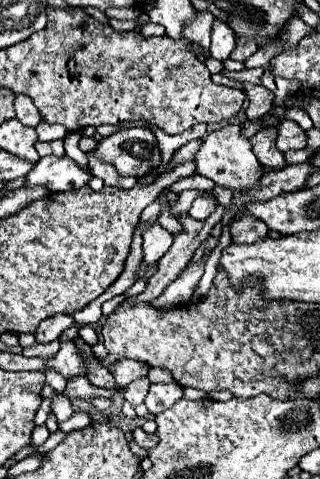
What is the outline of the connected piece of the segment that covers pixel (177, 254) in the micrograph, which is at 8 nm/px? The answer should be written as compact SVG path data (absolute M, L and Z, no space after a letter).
M218 205L218 209L204 221L196 221L188 215L180 217L178 221L184 225L184 231L174 235L174 243L168 249L168 253L158 261L158 271L148 279L148 285L142 293L128 297L126 301L134 305L134 301L144 301L150 303L152 299L156 299L158 295L162 295L162 291L176 279L180 277L180 273L186 269L186 265L190 263L194 251L202 245L202 241L206 241L210 237L212 227L222 219L224 215L224 207Z

